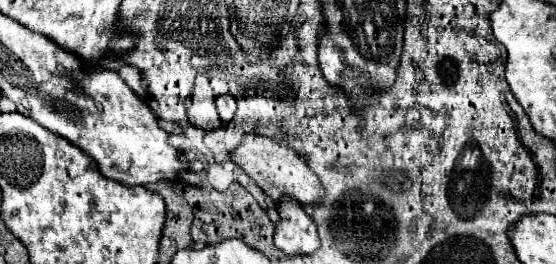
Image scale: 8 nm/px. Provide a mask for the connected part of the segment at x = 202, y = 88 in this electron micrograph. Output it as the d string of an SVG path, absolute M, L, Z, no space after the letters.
M199 74L195 78L195 92L191 96L189 120L199 128L213 128L215 120L219 120L217 108L215 108L215 94L205 74Z

